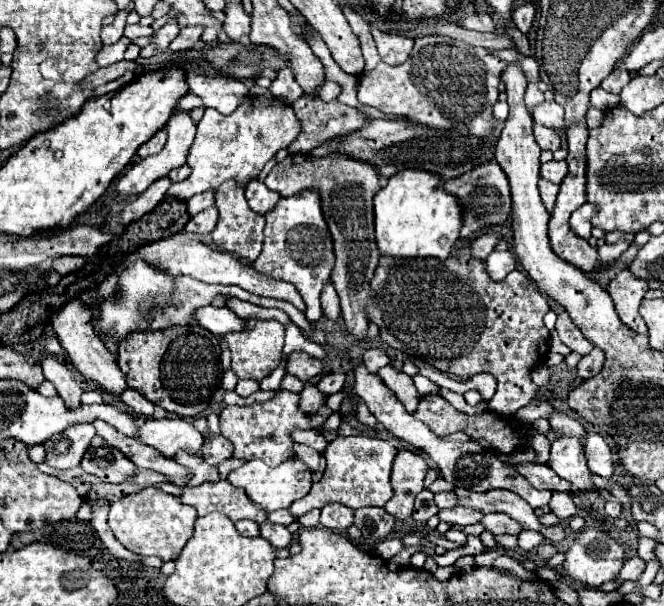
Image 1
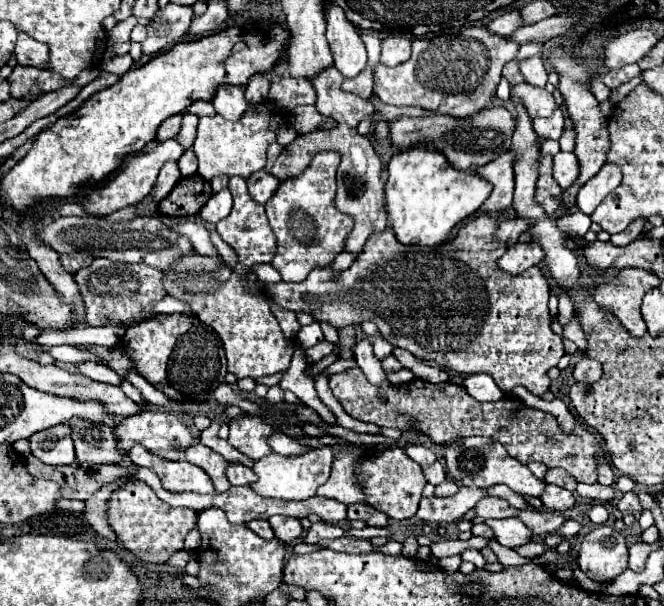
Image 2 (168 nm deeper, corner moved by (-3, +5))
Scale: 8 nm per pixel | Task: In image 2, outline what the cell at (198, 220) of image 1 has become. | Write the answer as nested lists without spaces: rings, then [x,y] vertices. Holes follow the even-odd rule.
[[[222,190],[206,202],[206,206],[200,210],[200,218],[208,224],[216,224],[222,218],[226,218],[230,210],[232,210],[232,194],[228,190]]]

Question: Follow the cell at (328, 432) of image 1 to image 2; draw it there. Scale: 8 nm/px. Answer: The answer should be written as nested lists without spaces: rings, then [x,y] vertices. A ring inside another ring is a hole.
[[[332,446],[314,448],[302,456],[282,456],[272,452],[266,458],[260,458],[254,462],[252,470],[256,472],[258,480],[250,484],[250,488],[264,496],[264,498],[280,498],[280,500],[306,500],[316,494],[316,488],[328,480],[330,466],[332,466],[334,450]]]

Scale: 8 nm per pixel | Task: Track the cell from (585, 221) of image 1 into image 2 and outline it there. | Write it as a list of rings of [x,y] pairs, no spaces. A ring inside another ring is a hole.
[[[604,164],[600,168],[600,174],[596,174],[586,186],[584,190],[578,192],[578,210],[584,214],[592,214],[596,210],[596,206],[606,198],[608,192],[612,192],[622,180],[622,174],[616,166],[612,164]]]

